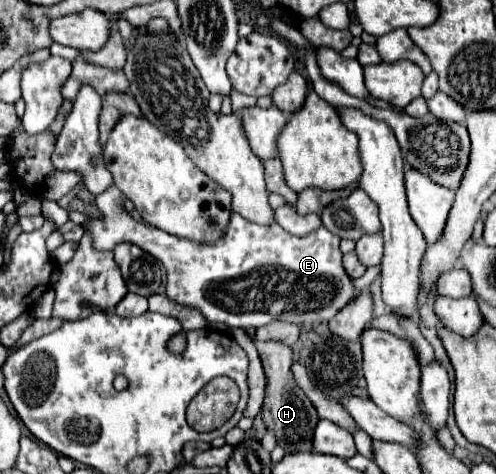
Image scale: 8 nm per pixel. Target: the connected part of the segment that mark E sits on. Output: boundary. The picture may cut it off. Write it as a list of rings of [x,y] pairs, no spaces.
[[[116,187],[96,197],[98,217],[90,217],[84,233],[92,237],[96,251],[114,251],[120,243],[134,243],[160,259],[168,273],[166,295],[180,305],[194,307],[210,323],[226,327],[268,325],[268,315],[286,323],[310,325],[330,321],[336,311],[356,299],[354,281],[342,265],[338,235],[318,227],[306,237],[286,233],[278,223],[256,225],[242,215],[232,215],[226,235],[214,245],[190,243],[162,229],[134,221],[124,209],[124,197]]]

